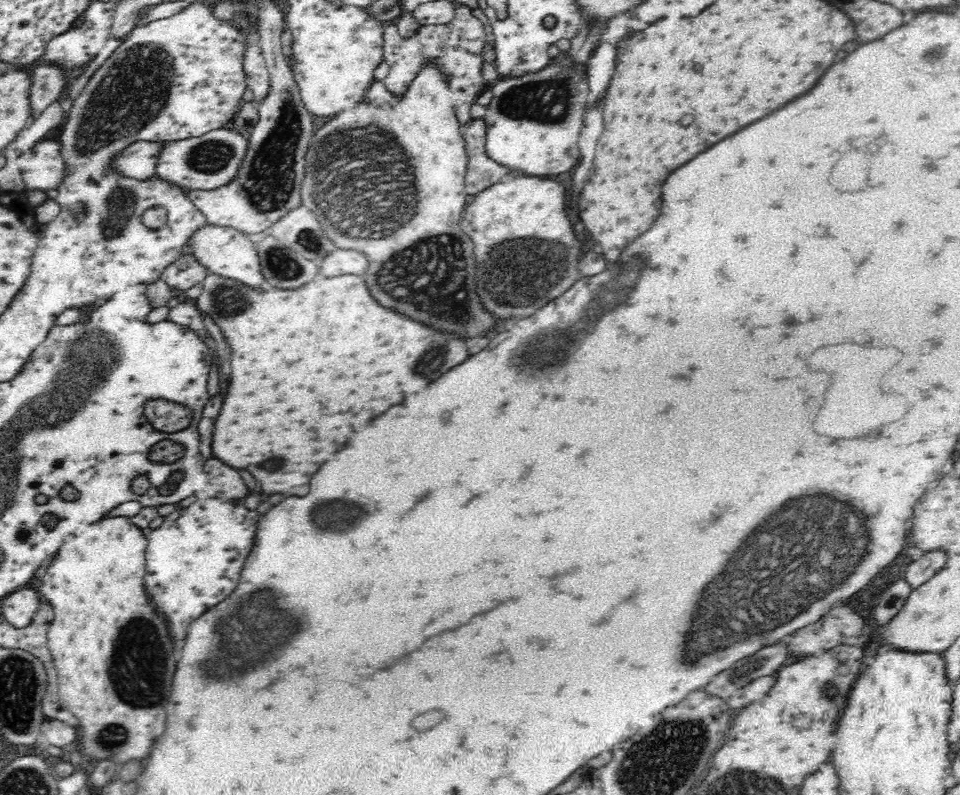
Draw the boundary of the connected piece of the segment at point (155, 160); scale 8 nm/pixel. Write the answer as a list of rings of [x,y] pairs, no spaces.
[[[146,140],[131,144],[117,160],[117,168],[126,176],[147,180],[156,173],[162,151],[168,145],[169,142]]]

